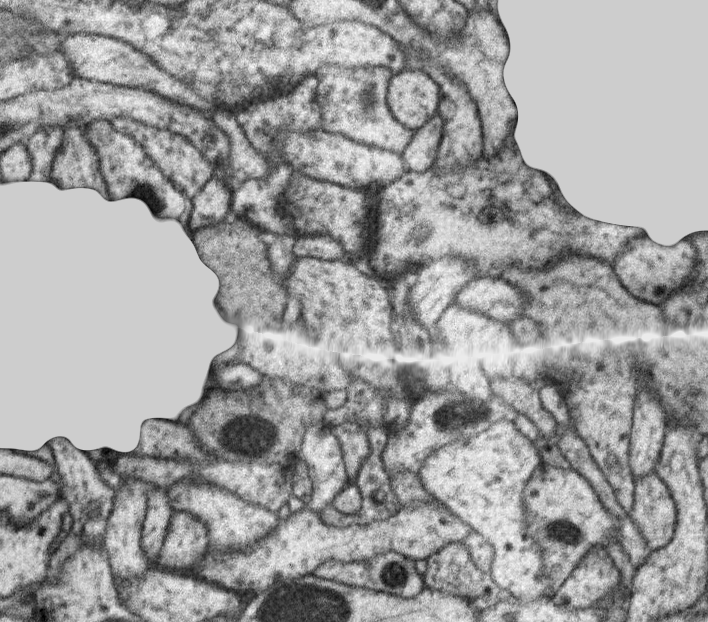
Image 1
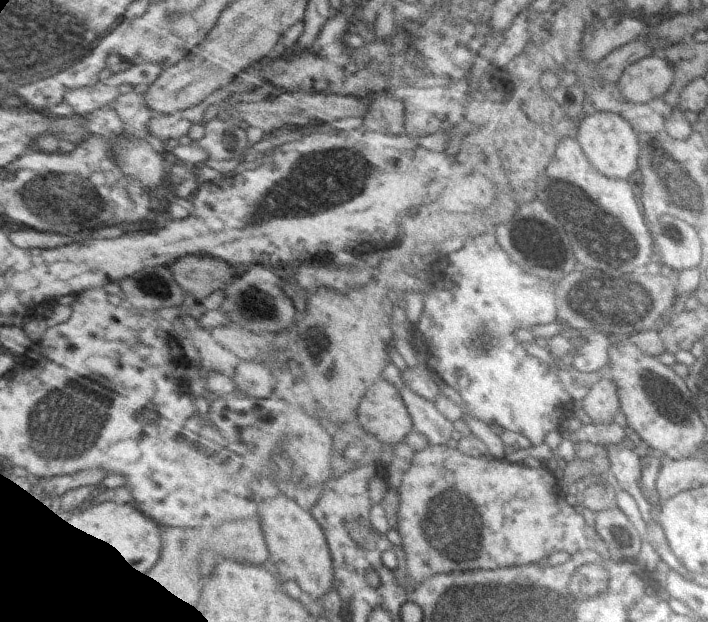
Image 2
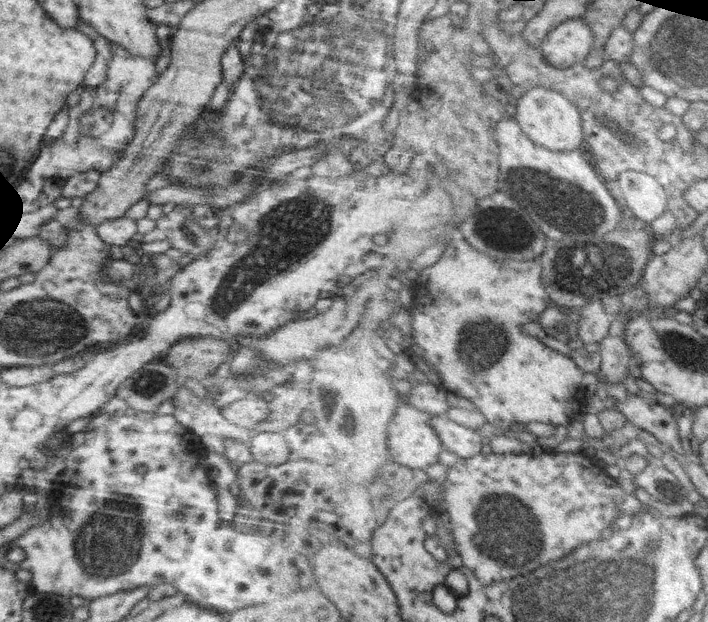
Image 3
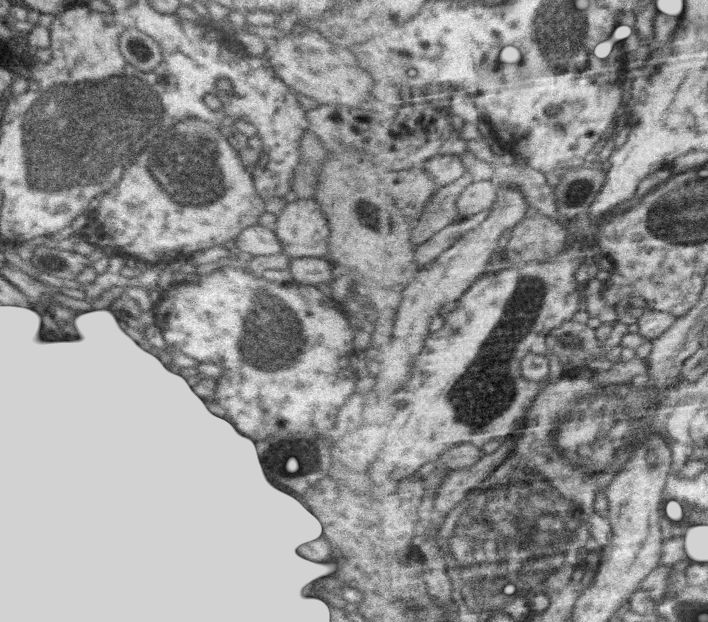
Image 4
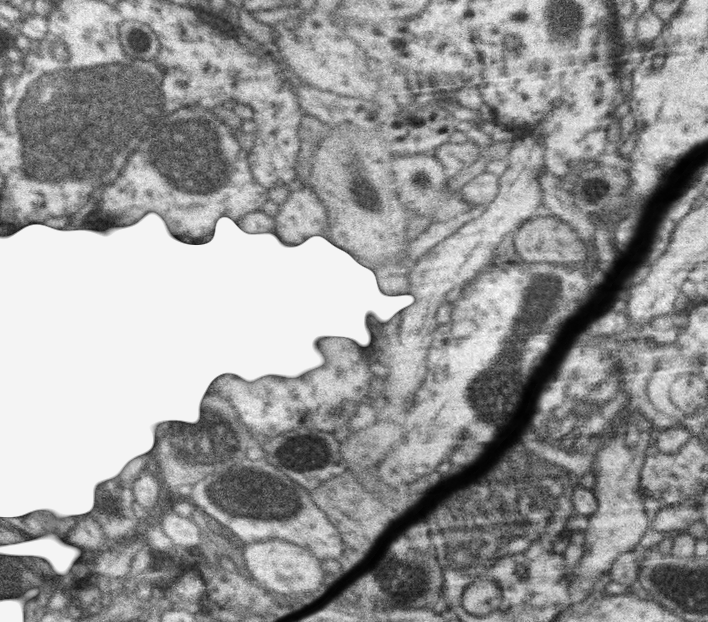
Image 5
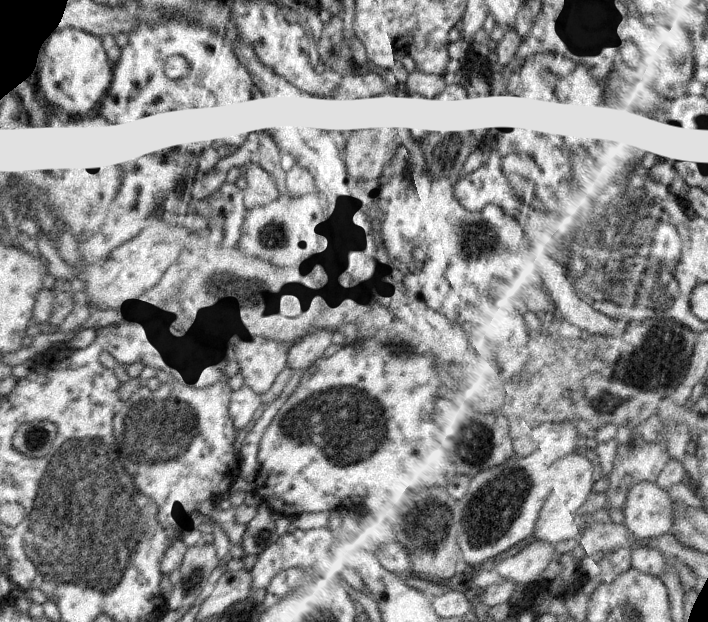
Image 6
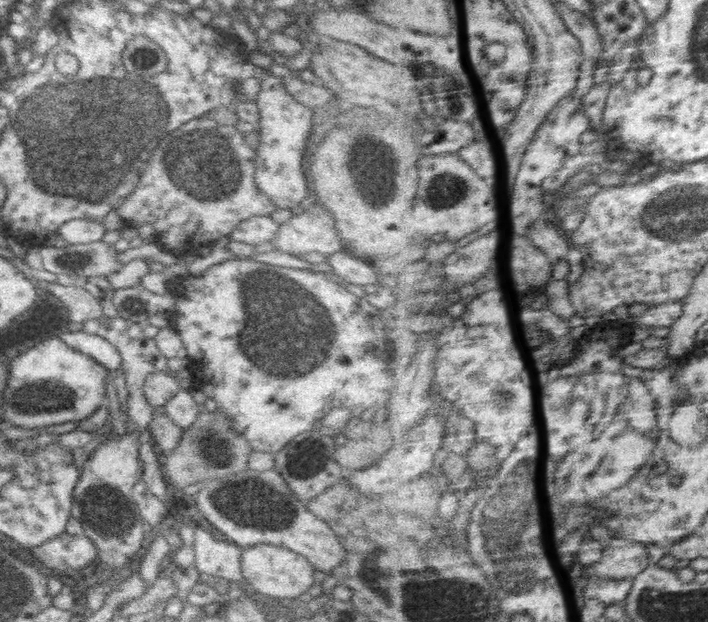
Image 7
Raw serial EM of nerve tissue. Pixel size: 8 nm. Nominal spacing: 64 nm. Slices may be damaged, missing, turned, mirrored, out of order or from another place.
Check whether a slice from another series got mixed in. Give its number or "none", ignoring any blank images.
1

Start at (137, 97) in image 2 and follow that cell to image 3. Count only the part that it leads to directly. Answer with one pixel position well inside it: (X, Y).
(71, 308)

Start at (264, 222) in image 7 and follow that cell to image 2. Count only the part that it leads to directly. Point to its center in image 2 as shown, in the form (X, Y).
(427, 421)

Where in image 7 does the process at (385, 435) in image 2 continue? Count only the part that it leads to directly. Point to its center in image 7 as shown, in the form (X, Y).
(313, 231)

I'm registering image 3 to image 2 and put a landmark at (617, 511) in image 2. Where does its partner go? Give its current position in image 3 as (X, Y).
(661, 469)

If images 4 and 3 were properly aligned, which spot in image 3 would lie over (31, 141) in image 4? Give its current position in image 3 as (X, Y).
(643, 609)

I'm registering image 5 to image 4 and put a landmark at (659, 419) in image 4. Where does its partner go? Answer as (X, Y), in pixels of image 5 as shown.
(638, 384)

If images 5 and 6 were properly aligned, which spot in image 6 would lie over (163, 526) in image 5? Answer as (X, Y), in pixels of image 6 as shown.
(483, 606)

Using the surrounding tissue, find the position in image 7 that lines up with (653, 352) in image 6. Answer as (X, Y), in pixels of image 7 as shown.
(447, 601)

